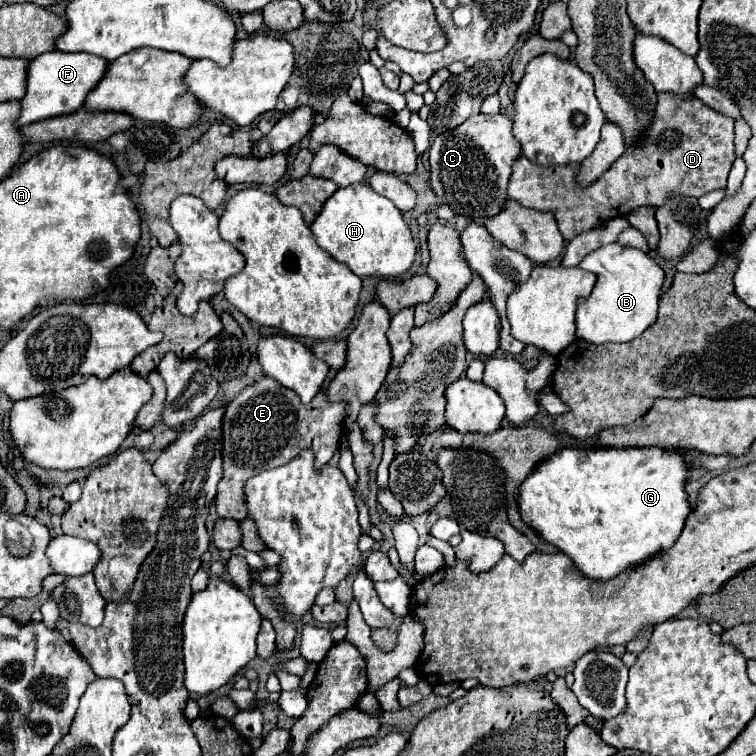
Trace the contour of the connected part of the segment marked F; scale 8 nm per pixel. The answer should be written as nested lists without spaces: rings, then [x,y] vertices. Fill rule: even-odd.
[[[52,50],[52,52],[32,58],[26,68],[26,94],[20,100],[22,110],[20,110],[20,116],[16,118],[16,126],[22,128],[46,118],[54,118],[58,114],[76,112],[84,104],[86,94],[104,76],[106,66],[108,62],[100,56],[66,54],[60,50]]]

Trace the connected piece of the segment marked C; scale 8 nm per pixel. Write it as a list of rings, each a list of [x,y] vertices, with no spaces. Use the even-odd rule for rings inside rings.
[[[486,114],[472,116],[456,130],[438,134],[430,144],[430,186],[456,214],[482,222],[484,218],[498,214],[508,200],[506,186],[512,172],[510,164],[520,152],[520,144],[516,144],[516,138],[512,136],[512,120],[504,114],[492,118]],[[476,172],[478,176],[474,176]]]

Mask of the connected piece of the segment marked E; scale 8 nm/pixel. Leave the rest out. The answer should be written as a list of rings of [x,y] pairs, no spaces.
[[[262,376],[258,382],[244,388],[232,402],[226,404],[222,422],[224,478],[220,480],[216,494],[218,518],[246,518],[242,488],[244,482],[256,474],[256,468],[268,470],[282,466],[308,446],[314,448],[316,468],[322,468],[340,448],[344,436],[344,414],[346,404],[330,402],[324,390],[320,390],[310,404],[302,404],[292,390],[268,376]]]

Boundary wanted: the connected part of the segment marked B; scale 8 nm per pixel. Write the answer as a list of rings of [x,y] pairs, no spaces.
[[[618,242],[604,244],[590,252],[580,264],[586,272],[596,276],[594,292],[578,300],[576,336],[592,344],[630,342],[656,322],[658,298],[664,282],[662,268],[638,248],[626,248]]]

